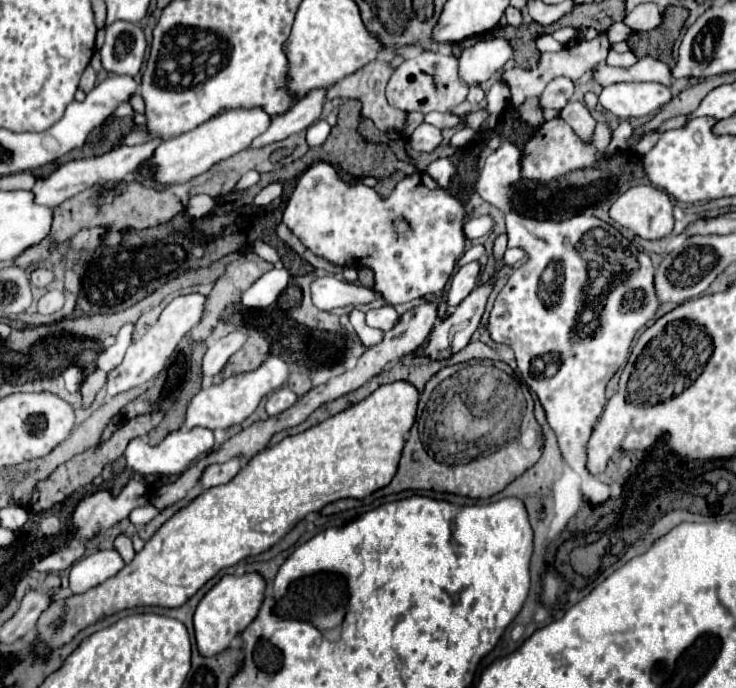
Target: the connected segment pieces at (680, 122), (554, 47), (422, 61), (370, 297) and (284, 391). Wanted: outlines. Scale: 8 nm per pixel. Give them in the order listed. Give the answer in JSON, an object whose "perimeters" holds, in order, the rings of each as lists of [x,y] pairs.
{"perimeters":[[[[677,115],[677,117],[671,117],[671,119],[667,119],[667,121],[663,121],[655,131],[659,131],[659,133],[663,133],[663,131],[669,131],[669,129],[679,129],[679,127],[685,127],[687,125],[687,117],[685,115]]],[[[541,35],[541,37],[537,37],[535,45],[537,45],[537,49],[539,49],[541,53],[545,53],[545,51],[559,51],[559,49],[563,47],[563,45],[561,45],[559,41],[555,41],[551,35]]],[[[442,43],[436,52],[423,51],[416,47],[410,48],[409,52],[412,52],[413,56],[405,59],[395,69],[387,85],[387,101],[391,107],[419,113],[451,113],[453,107],[465,101],[469,87],[459,79],[458,58],[453,57],[450,43]]],[[[331,275],[315,277],[311,281],[311,297],[313,305],[325,311],[331,311],[335,307],[357,307],[381,299],[381,295],[373,289],[361,287],[357,283],[339,281]]],[[[281,387],[281,389],[277,389],[275,393],[269,395],[265,411],[267,411],[269,417],[275,417],[275,415],[283,413],[285,409],[289,409],[295,401],[297,401],[297,395],[289,387]]]]}

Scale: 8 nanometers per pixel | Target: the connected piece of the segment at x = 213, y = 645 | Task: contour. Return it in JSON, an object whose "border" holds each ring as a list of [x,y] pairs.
{"border":[[[245,573],[241,577],[237,575],[225,575],[197,605],[193,625],[195,625],[195,641],[197,651],[203,657],[213,657],[217,653],[223,653],[231,641],[241,635],[241,631],[257,617],[259,607],[263,603],[265,593],[265,581],[259,573]]]}

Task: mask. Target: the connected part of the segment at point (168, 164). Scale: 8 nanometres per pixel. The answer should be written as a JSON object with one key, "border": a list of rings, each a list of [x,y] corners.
{"border":[[[261,107],[253,109],[227,109],[219,113],[217,117],[211,117],[209,121],[201,123],[197,129],[181,133],[177,137],[171,137],[167,141],[161,141],[153,155],[141,165],[139,173],[145,179],[151,179],[159,185],[179,185],[187,183],[193,177],[209,171],[215,163],[247,149],[251,141],[261,135],[271,123],[271,115],[265,113]]]}

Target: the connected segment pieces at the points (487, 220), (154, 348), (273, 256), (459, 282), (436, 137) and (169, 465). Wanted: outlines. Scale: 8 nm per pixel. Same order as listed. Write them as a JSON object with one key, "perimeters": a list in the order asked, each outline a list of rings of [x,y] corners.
{"perimeters":[[[[489,215],[472,218],[463,226],[466,237],[470,240],[488,235],[492,232],[493,220]]],[[[189,293],[189,295],[175,297],[163,309],[161,321],[157,321],[153,327],[149,327],[147,333],[143,335],[143,339],[133,341],[127,347],[123,363],[117,365],[117,369],[109,371],[109,375],[107,375],[107,393],[113,397],[117,393],[123,393],[123,391],[129,391],[133,387],[139,387],[137,383],[141,383],[141,381],[151,381],[153,377],[157,377],[161,373],[161,369],[167,365],[167,359],[171,357],[171,353],[177,349],[177,345],[183,339],[183,335],[187,331],[191,331],[199,323],[199,319],[203,315],[203,309],[205,309],[205,297],[199,295],[199,293]]],[[[253,241],[251,243],[251,249],[259,255],[259,257],[263,257],[265,261],[269,261],[269,263],[275,263],[275,261],[279,261],[279,255],[277,255],[277,251],[271,247],[271,245],[267,245],[267,243],[263,243],[263,241]]],[[[471,261],[471,263],[463,265],[463,267],[453,275],[453,281],[451,281],[449,291],[447,291],[447,305],[457,305],[457,303],[461,303],[461,301],[473,291],[473,287],[477,285],[479,271],[481,271],[481,263],[479,263],[479,261]]],[[[421,123],[413,135],[411,135],[411,147],[415,151],[425,151],[425,153],[433,153],[439,143],[441,143],[441,129],[433,127],[433,125],[427,125],[427,123]]],[[[195,427],[195,429],[179,429],[179,431],[173,431],[173,433],[169,433],[169,435],[167,435],[159,445],[155,445],[155,447],[147,445],[143,439],[133,439],[133,441],[127,445],[127,451],[125,451],[123,456],[126,459],[127,467],[135,471],[135,473],[141,473],[141,475],[179,475],[179,473],[183,473],[197,457],[209,453],[213,447],[215,447],[213,431]]]]}

